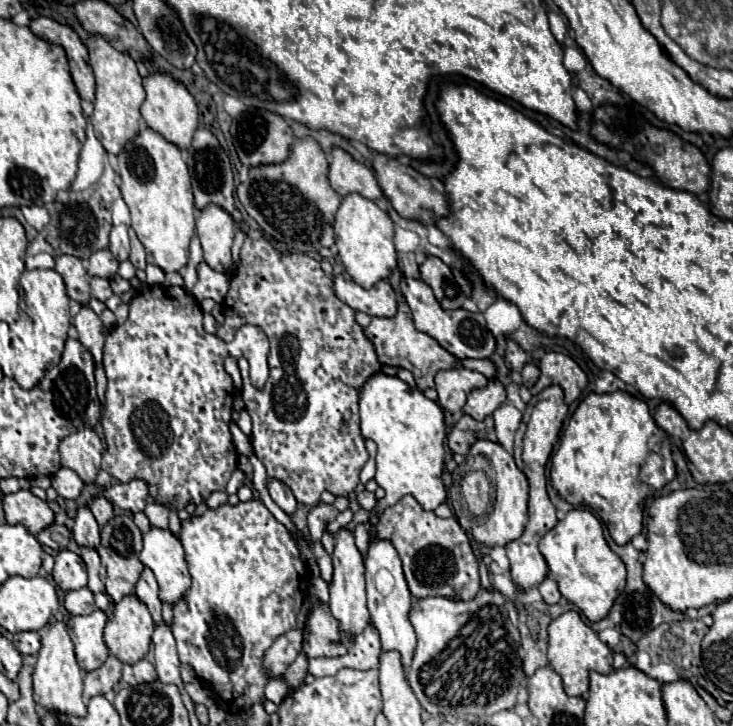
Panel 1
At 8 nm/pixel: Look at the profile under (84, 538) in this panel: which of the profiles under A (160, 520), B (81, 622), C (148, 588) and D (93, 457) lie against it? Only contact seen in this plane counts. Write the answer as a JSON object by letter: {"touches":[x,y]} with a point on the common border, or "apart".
{"A":"apart","B":"apart","C":"apart","D":"apart"}

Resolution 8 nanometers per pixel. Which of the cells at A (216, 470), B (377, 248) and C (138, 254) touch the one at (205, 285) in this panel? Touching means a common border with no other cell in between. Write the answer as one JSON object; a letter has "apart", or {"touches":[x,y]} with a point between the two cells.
{"A":{"touches":[195,297]},"B":"apart","C":"apart"}

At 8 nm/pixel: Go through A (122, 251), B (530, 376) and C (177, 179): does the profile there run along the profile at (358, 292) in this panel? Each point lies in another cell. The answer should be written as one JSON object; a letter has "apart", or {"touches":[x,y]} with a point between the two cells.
{"A":"apart","B":"apart","C":"apart"}

